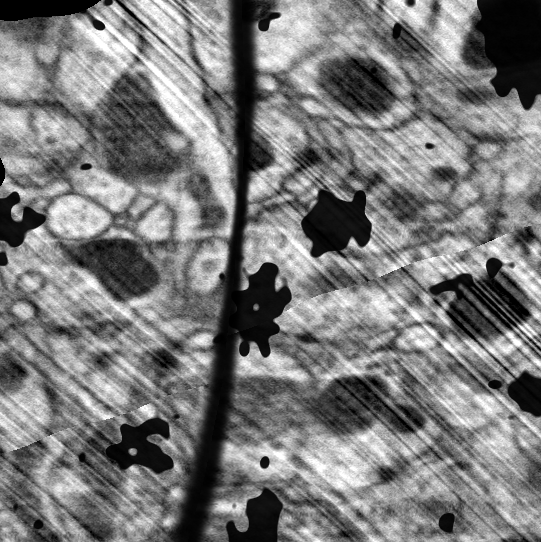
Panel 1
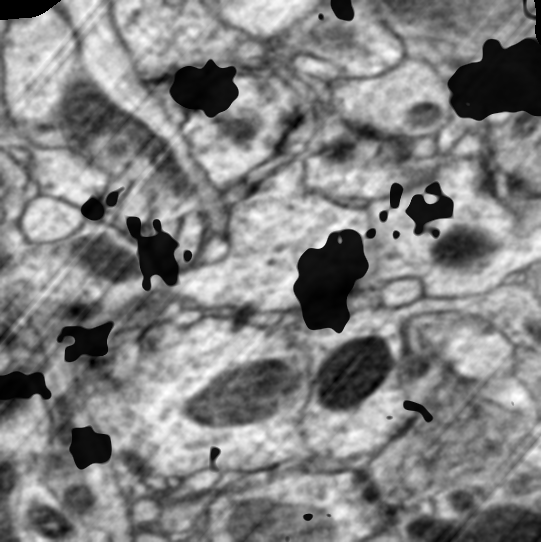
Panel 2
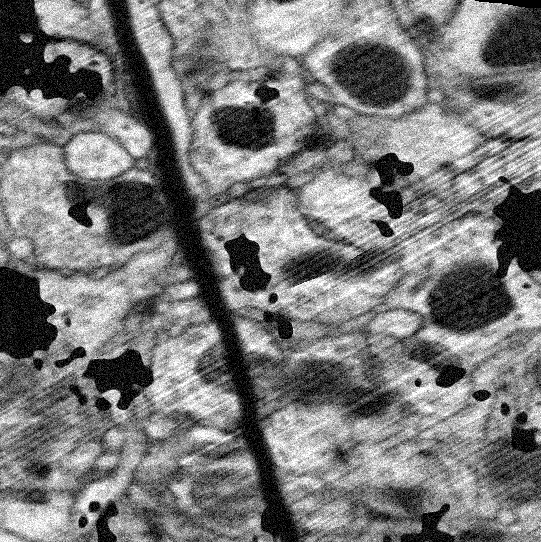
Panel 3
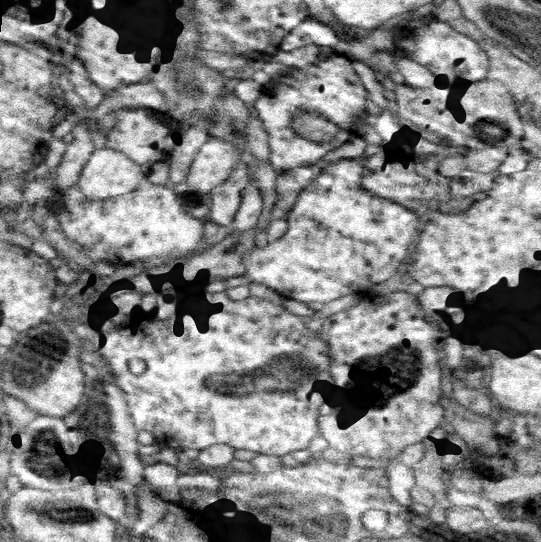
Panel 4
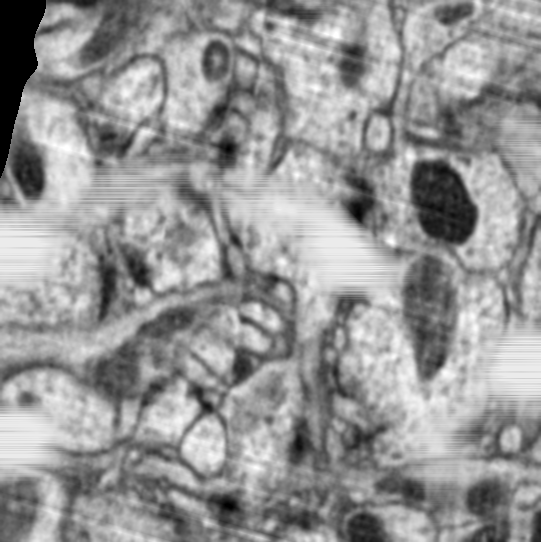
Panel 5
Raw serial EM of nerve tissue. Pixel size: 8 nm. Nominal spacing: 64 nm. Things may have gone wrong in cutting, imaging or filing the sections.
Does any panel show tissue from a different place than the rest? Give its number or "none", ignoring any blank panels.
none

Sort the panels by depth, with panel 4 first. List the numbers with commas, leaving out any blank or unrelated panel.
4, 5, 2, 1, 3

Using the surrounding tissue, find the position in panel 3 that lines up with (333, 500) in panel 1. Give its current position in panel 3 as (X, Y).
(283, 477)

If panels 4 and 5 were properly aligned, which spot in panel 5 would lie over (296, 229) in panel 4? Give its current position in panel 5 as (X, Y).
(286, 269)

